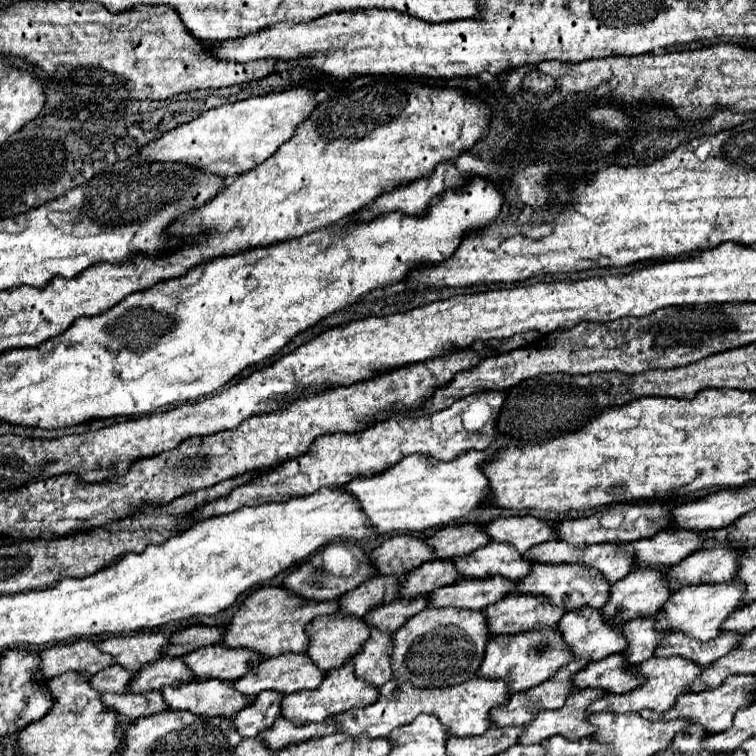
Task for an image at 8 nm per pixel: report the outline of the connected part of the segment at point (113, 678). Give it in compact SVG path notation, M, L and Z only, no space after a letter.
M111 665L105 667L103 671L91 675L91 683L95 689L99 689L101 693L105 691L129 691L129 683L133 679L133 673L127 669L121 669L119 665Z

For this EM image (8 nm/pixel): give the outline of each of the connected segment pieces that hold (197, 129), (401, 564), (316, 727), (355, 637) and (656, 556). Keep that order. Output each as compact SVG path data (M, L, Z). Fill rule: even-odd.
M289 89L283 93L271 93L265 97L249 97L231 105L209 109L197 119L179 125L159 139L139 147L137 161L133 165L153 163L183 163L203 173L213 173L221 179L229 179L251 171L261 161L271 157L279 145L283 145L295 131L295 127L313 111L315 91Z
M393 535L369 553L377 571L383 575L403 577L419 565L435 559L435 549L415 535Z
M281 717L281 719L277 719L277 725L273 725L269 731L265 731L259 737L271 749L283 749L285 745L301 743L307 739L327 737L327 735L333 735L337 731L341 731L337 717L327 717L321 723L305 723L305 725L293 725L293 721L289 721L287 717Z
M343 613L315 617L309 623L307 655L323 671L341 667L369 639L369 625L363 619Z
M659 531L655 537L633 541L637 565L653 567L671 567L677 561L683 561L689 553L703 547L707 541L705 531Z

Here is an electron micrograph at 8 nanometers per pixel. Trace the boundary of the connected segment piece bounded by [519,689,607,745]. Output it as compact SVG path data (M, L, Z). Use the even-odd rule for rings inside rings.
M581 689L573 693L567 703L557 711L541 711L521 733L519 743L531 745L541 743L547 737L563 735L571 741L593 735L593 725L589 723L589 703L605 697L607 693L601 689Z

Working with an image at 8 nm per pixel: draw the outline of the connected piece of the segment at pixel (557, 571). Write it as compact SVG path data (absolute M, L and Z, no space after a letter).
M533 565L531 573L517 583L517 593L533 593L545 595L549 601L563 609L579 609L579 607L595 607L601 609L605 601L609 601L611 585L597 573L597 569L589 569L587 565Z

